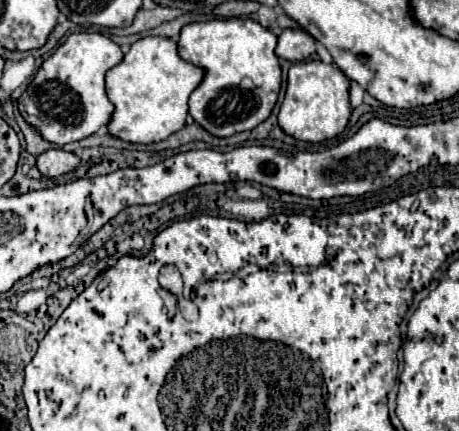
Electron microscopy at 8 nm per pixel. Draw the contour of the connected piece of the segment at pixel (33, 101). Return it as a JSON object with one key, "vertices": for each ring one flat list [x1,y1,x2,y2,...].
{"vertices":[[98,32,72,34,40,66,36,78,20,96,20,112,48,142,68,144,92,136,112,120,114,104,106,96,106,72,118,66,122,58,122,48]]}

